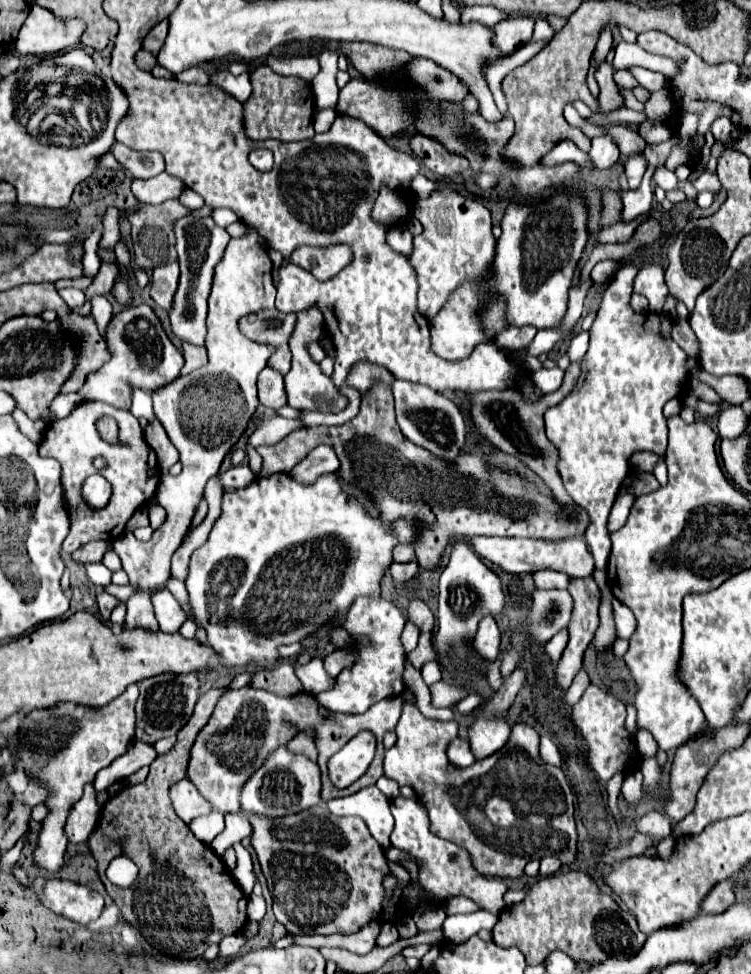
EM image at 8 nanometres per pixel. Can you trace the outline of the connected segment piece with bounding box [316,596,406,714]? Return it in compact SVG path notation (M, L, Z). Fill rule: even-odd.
M358 596L348 612L340 616L340 626L350 636L364 636L370 642L358 648L358 658L352 662L352 666L344 668L336 684L330 690L320 692L316 698L318 702L332 710L332 712L348 712L348 714L364 714L372 704L388 698L398 696L404 692L404 666L406 666L406 652L400 642L400 634L404 630L406 618L400 614L400 610L388 602L386 598L378 596Z

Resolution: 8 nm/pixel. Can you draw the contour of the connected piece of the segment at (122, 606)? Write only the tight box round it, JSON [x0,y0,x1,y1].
[110,602,126,630]

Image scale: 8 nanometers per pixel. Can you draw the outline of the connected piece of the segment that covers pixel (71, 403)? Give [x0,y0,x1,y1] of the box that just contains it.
[44,394,82,425]

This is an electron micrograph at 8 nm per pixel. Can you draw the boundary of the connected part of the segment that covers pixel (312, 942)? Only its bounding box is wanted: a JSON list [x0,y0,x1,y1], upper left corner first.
[274,920,382,954]

